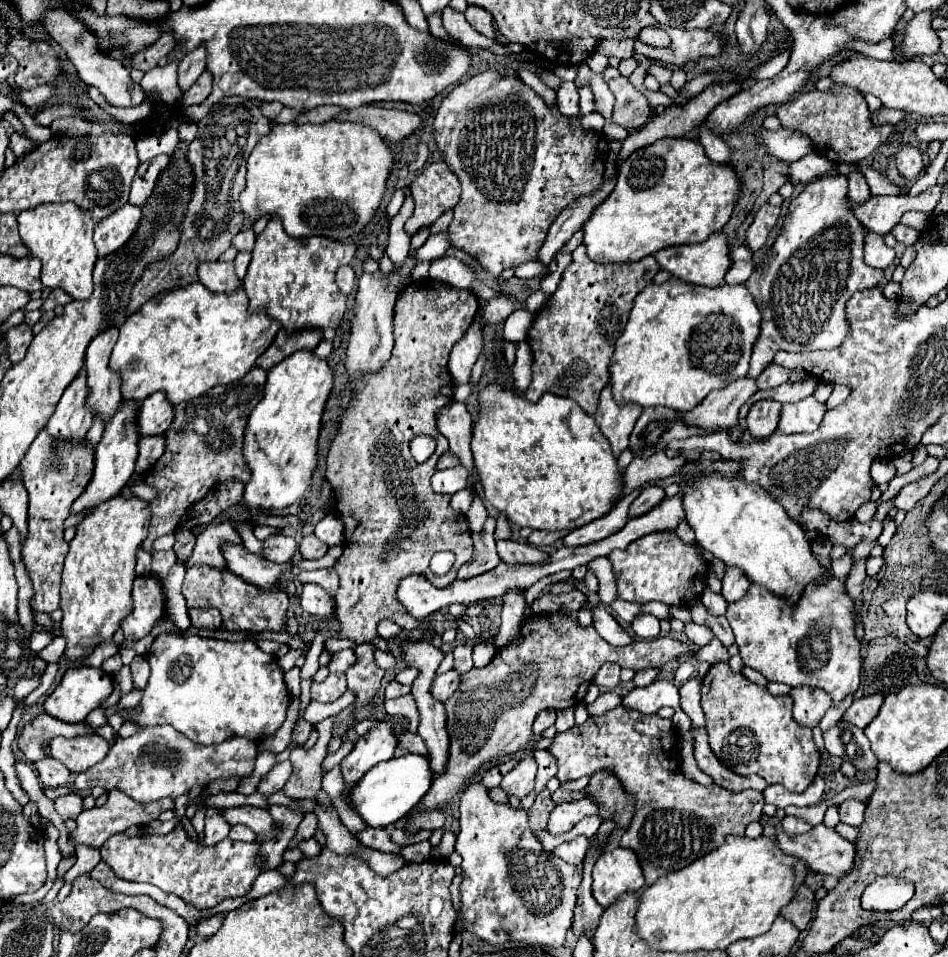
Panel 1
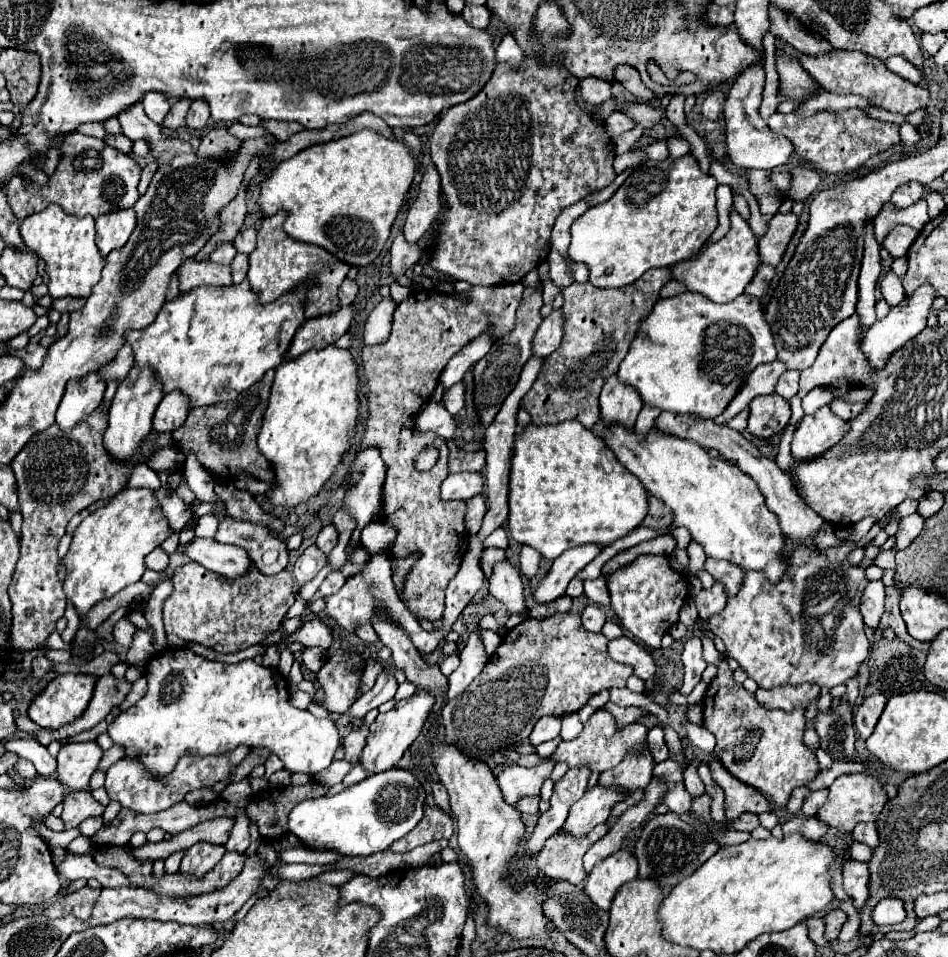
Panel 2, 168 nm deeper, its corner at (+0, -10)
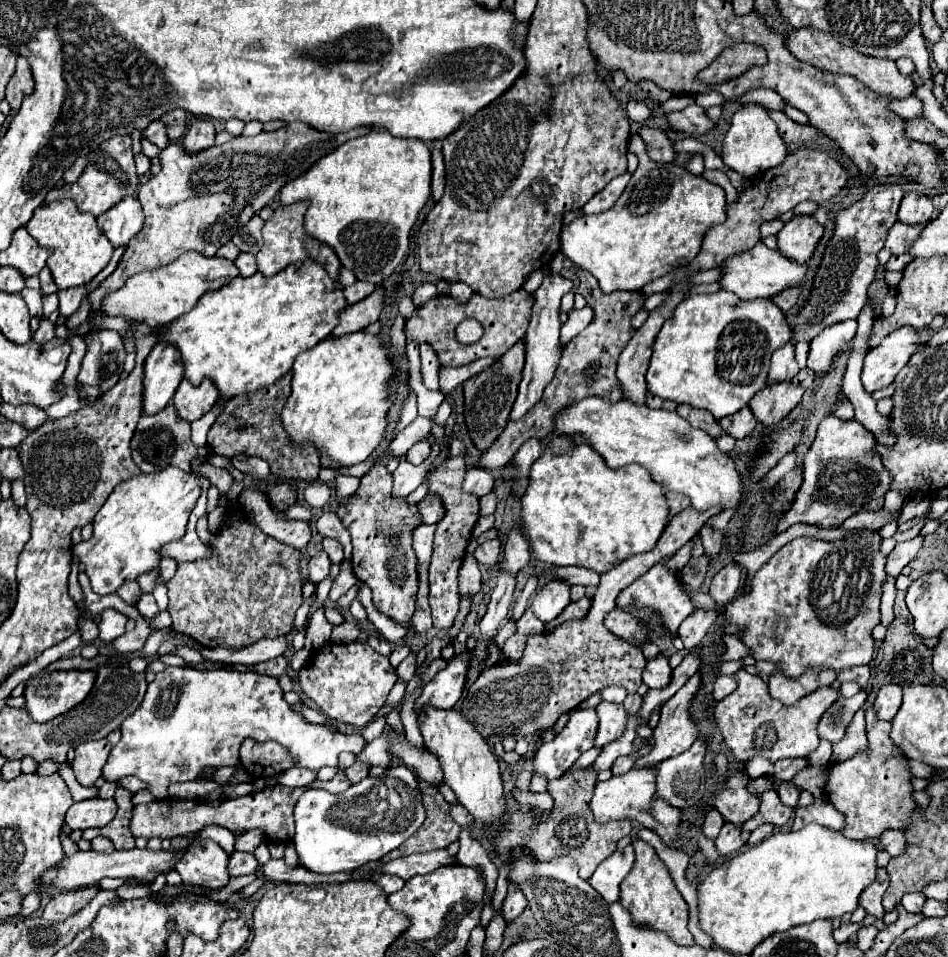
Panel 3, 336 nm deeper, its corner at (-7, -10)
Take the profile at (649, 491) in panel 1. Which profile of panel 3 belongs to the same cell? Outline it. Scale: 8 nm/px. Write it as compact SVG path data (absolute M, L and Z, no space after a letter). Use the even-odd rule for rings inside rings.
M668 492L666 498L668 498L668 510L670 510L670 516L676 516L678 512L682 512L682 510L686 510L686 508L690 506L688 500L684 500L684 496L676 496L676 492Z

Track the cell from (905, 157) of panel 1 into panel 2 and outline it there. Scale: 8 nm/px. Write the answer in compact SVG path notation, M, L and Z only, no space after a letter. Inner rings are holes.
M909 182L909 184L903 184L899 186L893 196L891 196L891 204L895 208L909 208L911 204L919 202L923 198L923 192L925 188L919 184L919 182Z

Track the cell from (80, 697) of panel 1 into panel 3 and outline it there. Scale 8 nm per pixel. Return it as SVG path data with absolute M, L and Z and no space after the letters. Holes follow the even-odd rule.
M42 670L40 674L32 676L26 682L24 698L26 698L26 710L34 722L48 722L54 720L56 716L66 714L74 706L78 706L88 692L92 690L96 682L96 672L94 670L68 670L68 672L48 672Z

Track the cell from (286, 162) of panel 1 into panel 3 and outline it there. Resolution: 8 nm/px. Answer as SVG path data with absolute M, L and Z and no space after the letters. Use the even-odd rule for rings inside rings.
M378 130L326 154L306 174L284 184L278 198L282 206L310 200L304 220L306 234L328 244L358 280L380 284L408 250L410 230L430 198L430 174L430 152L422 140L396 138Z

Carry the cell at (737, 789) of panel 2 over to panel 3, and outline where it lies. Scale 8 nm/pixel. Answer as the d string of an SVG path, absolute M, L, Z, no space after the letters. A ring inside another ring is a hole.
M774 790L760 794L760 810L742 824L742 830L752 832L754 828L758 828L764 822L772 822L776 826L784 826L788 822L788 818L792 816L792 808L782 804L778 794Z

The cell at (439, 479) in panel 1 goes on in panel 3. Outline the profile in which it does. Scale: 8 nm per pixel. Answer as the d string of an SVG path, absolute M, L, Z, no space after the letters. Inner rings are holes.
M470 468L462 482L462 490L478 498L484 494L490 494L492 486L494 486L494 476L484 468Z

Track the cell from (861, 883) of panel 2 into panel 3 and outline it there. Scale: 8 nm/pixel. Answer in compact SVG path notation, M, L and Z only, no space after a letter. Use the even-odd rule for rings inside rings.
M878 868L876 880L872 882L872 886L868 886L864 890L864 894L860 894L860 906L866 908L866 912L878 920L886 914L884 906L882 906L882 894L886 888L888 888L888 874L884 868Z

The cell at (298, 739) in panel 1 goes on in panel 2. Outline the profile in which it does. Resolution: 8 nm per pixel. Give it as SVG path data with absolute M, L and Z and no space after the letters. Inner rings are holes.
M167 650L155 654L147 664L147 692L129 710L121 712L109 724L109 736L113 744L125 748L125 758L141 760L143 768L153 778L167 776L177 766L181 756L213 756L233 752L237 746L263 746L271 754L279 756L285 770L317 774L329 768L337 746L341 744L337 726L329 718L313 718L307 710L299 710L289 702L289 688L279 670L263 668L253 660L243 660L239 664L211 662L197 656L191 650Z

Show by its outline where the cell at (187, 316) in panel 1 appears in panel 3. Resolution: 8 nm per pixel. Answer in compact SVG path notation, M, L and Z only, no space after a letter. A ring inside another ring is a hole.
M306 260L300 270L286 268L270 278L262 272L250 278L236 276L222 288L208 290L190 312L156 328L158 340L172 344L182 354L186 380L180 382L172 398L178 416L194 422L214 408L218 396L234 398L266 388L292 370L300 352L330 336L344 306L342 286L336 286L324 266L312 260Z

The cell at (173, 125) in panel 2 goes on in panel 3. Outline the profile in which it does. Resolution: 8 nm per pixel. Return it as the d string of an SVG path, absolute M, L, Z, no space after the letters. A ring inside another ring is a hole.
M154 120L146 130L142 130L142 136L148 138L158 148L164 148L164 144L168 144L168 132L166 130L168 130L168 126L162 120Z

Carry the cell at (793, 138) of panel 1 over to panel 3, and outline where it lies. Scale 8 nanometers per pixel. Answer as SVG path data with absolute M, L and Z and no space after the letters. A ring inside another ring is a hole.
M756 102L744 104L732 116L732 124L730 124L730 130L726 132L724 146L722 146L722 160L728 168L736 170L738 174L742 174L746 178L752 178L760 172L766 172L766 170L782 164L786 154L788 154L788 148L786 148L784 140L780 138L774 120L770 118L768 110L762 104L756 104Z

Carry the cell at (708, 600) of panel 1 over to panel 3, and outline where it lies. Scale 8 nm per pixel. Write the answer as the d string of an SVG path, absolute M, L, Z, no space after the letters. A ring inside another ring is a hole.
M724 566L714 578L712 578L712 584L710 584L710 596L714 602L718 604L724 604L724 602L730 602L738 590L742 586L742 576L740 576L740 568L738 566Z

